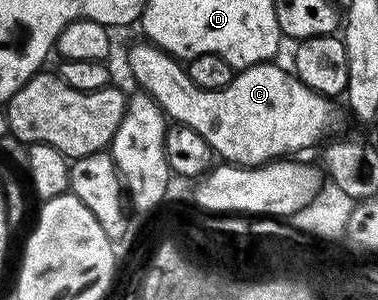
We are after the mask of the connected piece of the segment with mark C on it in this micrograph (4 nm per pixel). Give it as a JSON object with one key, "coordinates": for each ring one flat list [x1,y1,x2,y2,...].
{"coordinates":[[141,43,132,45,126,56,135,82,142,87,139,89,144,90,145,95,151,96,171,121,179,125,194,125,196,134,203,136,217,155,225,153,235,160,277,161,287,154,294,154,290,152,298,152,301,148,316,143,330,124,331,101,301,84,293,71,286,69,285,72,278,62,254,64,250,68,243,68,230,79,228,86,220,90,204,90,192,82,189,71,175,57,169,56,165,50,152,43]]}

